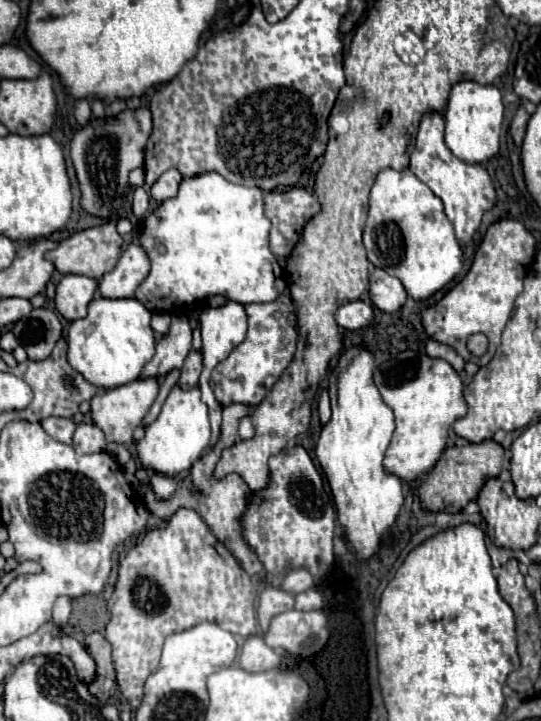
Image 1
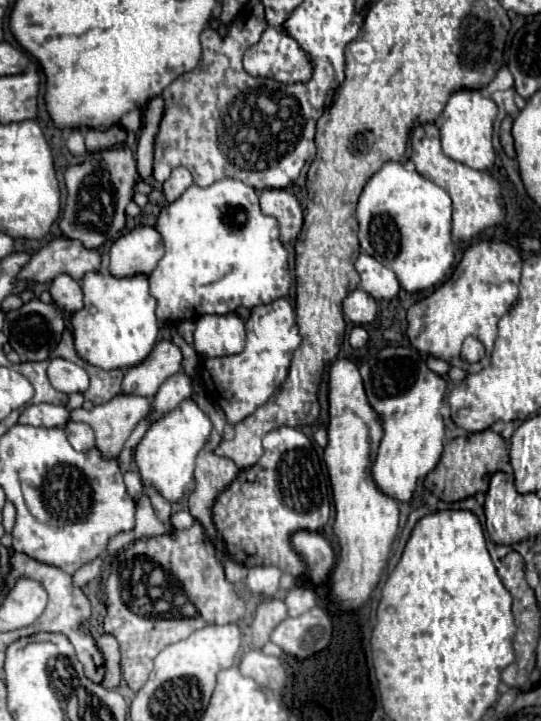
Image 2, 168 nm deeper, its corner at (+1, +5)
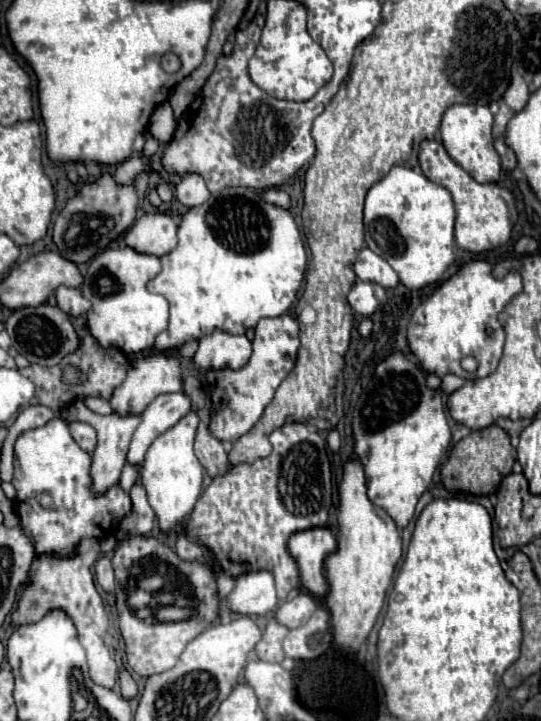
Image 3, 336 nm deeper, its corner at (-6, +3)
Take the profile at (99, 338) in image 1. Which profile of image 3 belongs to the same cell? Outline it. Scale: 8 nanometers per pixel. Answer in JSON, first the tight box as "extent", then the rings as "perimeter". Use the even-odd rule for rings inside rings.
{"extent":[81,247,169,357],"perimeter":[[[131,247],[105,249],[91,261],[81,293],[91,301],[87,327],[103,349],[113,347],[127,357],[139,351],[149,353],[153,349],[155,339],[167,327],[169,317],[167,299],[147,291],[147,283],[159,273],[159,269],[159,257],[137,253]]]}

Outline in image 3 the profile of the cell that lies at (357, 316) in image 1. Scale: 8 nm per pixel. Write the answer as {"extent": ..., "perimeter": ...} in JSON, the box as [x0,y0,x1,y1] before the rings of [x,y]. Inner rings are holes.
{"extent":[347,281,387,315],"perimeter":[[[357,281],[349,295],[347,295],[347,301],[349,305],[353,307],[355,313],[359,315],[373,315],[377,309],[381,309],[387,301],[387,295],[385,295],[385,289],[381,285],[375,285],[375,283],[363,283],[363,281]]]}

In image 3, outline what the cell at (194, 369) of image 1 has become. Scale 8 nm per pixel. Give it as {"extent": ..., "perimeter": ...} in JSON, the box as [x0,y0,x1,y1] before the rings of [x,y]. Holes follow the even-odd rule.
{"extent":[127,391,191,465],"perimeter":[[[185,391],[169,393],[169,395],[159,395],[145,411],[143,411],[143,421],[137,427],[131,447],[127,453],[127,461],[131,465],[143,463],[143,457],[149,449],[149,445],[167,429],[171,429],[183,415],[191,411],[191,399],[187,397]]]}

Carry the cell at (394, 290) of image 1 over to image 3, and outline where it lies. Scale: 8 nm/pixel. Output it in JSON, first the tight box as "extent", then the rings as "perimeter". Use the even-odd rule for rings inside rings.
{"extent":[355,247,399,289],"perimeter":[[[369,247],[361,249],[355,261],[355,273],[361,281],[377,283],[383,289],[395,289],[399,285],[399,277],[391,269],[391,265],[385,259],[381,259],[377,253],[373,253]]]}

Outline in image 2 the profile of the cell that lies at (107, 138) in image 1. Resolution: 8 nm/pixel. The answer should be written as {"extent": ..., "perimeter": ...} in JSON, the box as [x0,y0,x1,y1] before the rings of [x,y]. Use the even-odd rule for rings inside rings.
{"extent":[58,145,136,249],"perimeter":[[[126,145],[100,153],[86,153],[82,163],[76,163],[66,171],[68,197],[58,223],[62,235],[84,243],[88,249],[98,249],[102,243],[116,239],[126,225],[124,209],[134,195],[132,187],[136,173],[136,159]]]}

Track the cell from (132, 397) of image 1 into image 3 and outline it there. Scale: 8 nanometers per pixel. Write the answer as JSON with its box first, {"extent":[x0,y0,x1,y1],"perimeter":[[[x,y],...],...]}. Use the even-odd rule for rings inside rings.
{"extent":[61,401,141,493],"perimeter":[[[75,401],[71,403],[69,407],[65,407],[61,411],[61,417],[67,421],[67,423],[73,423],[73,421],[85,421],[89,423],[95,431],[97,431],[97,449],[93,451],[93,465],[91,465],[91,475],[93,475],[93,485],[95,485],[95,491],[97,493],[103,493],[107,491],[111,485],[115,485],[119,481],[119,475],[121,475],[121,469],[123,465],[127,463],[127,451],[129,451],[129,441],[131,441],[131,435],[133,431],[137,429],[137,425],[141,423],[141,415],[135,415],[135,413],[129,413],[129,415],[119,415],[119,413],[111,413],[111,415],[99,415],[99,413],[93,413],[85,407],[83,401]]]}

